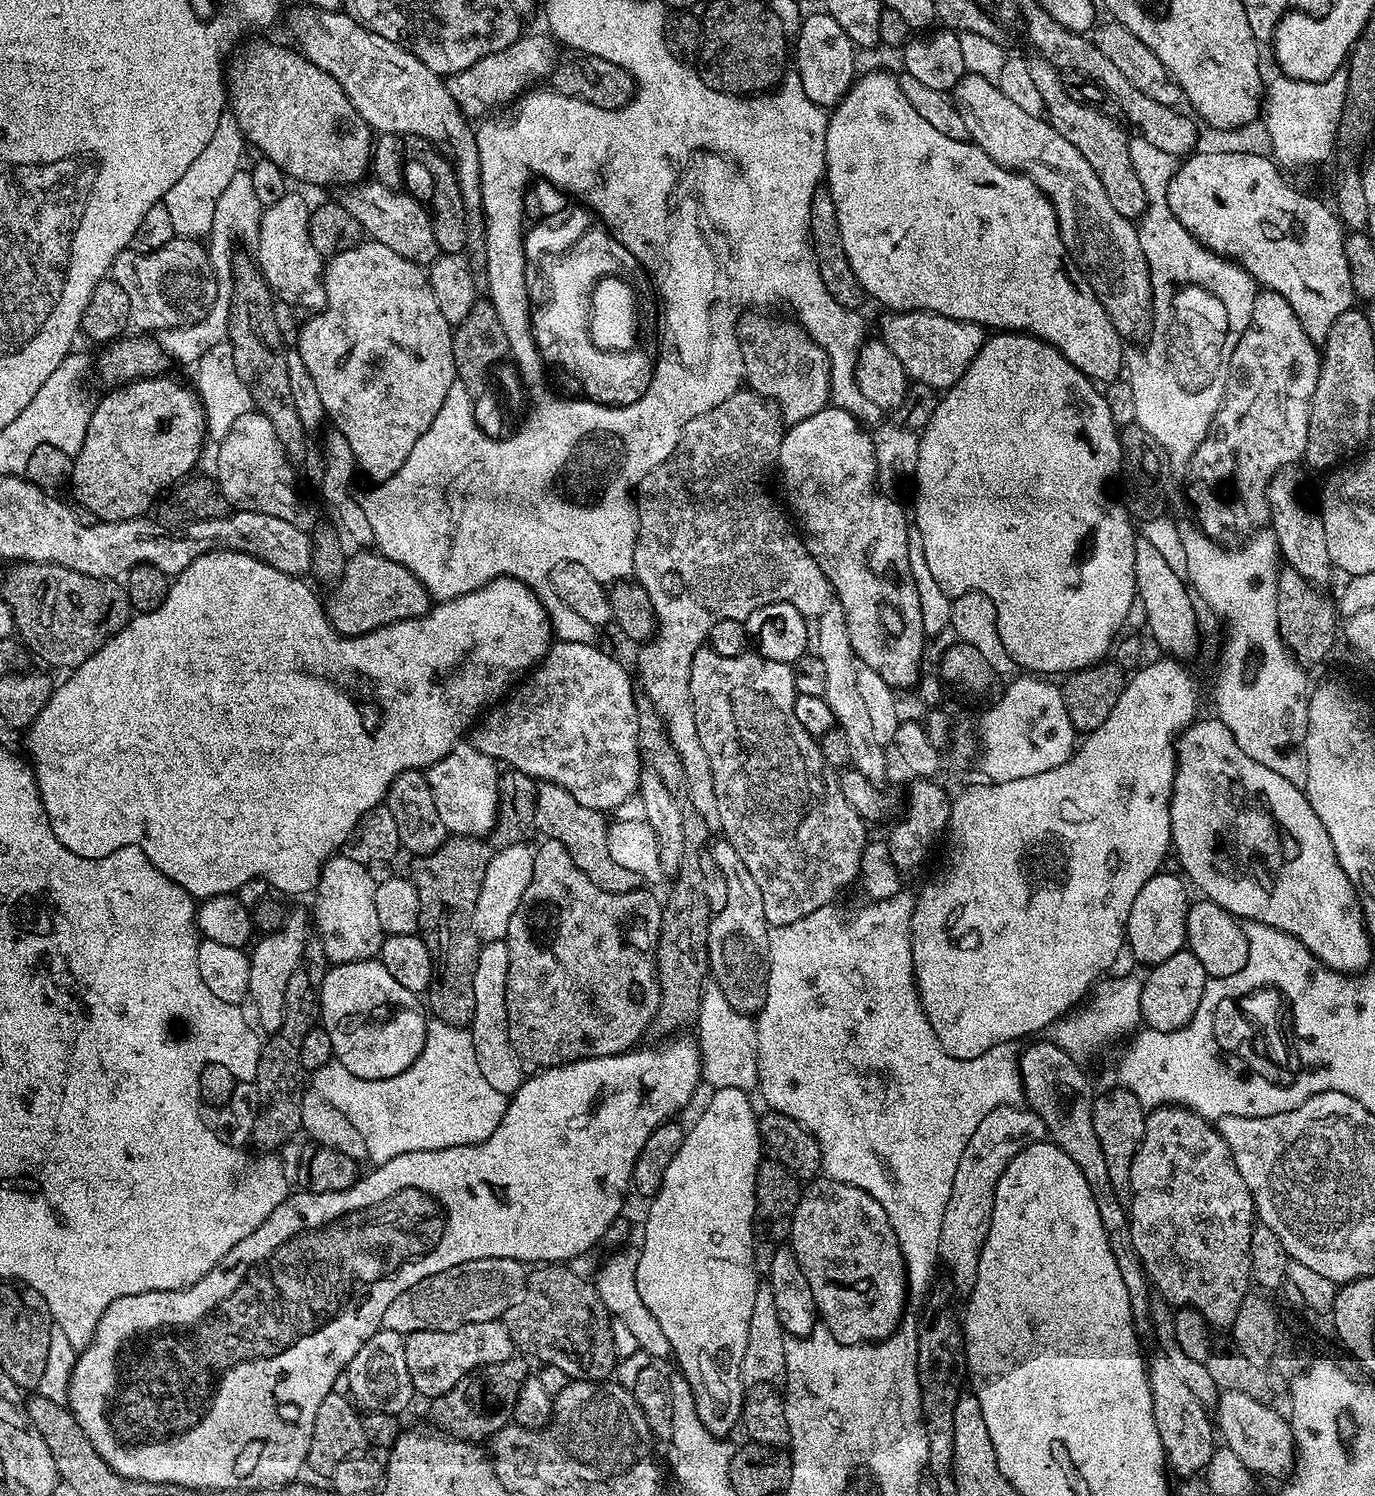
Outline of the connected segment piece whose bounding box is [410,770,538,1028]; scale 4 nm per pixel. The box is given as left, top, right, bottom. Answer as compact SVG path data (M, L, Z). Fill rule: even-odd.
M501 771L500 812L496 815L496 827L492 829L490 839L452 836L445 840L438 850L425 856L417 856L411 861L413 864L410 879L418 890L418 906L420 907L418 932L423 936L432 955L432 980L428 983L426 1008L435 1019L446 1022L455 1028L468 1028L474 1018L474 970L478 970L478 954L482 947L482 941L476 935L472 925L472 915L478 898L478 890L482 890L482 878L486 878L486 866L490 866L490 858L494 858L497 850L525 843L529 839L528 835L537 831L535 824L537 785L537 781L533 780L531 776L521 772Z

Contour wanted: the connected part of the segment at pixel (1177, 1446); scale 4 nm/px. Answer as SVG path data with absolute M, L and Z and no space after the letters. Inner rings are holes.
M1156 1354L1147 1365L1147 1370L1148 1385L1154 1402L1154 1422L1158 1422L1158 1434L1162 1438L1167 1467L1180 1476L1199 1477L1214 1451L1214 1424L1210 1419L1209 1409L1201 1400L1194 1398L1194 1394L1190 1394L1190 1389L1184 1385L1184 1380L1180 1379L1174 1366L1170 1366L1164 1355Z

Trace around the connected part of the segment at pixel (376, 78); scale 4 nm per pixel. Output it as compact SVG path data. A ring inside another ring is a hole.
M311 6L296 8L292 12L292 32L296 35L299 51L314 66L326 70L338 86L350 98L354 110L368 123L369 128L377 133L399 132L408 136L420 136L440 149L456 169L458 186L462 190L464 205L468 211L468 230L471 239L476 242L483 241L484 226L480 211L480 163L478 162L478 146L476 145L476 133L469 117L461 112L460 107L454 102L447 83L436 73L430 70L416 57L413 52L407 52L400 45L374 34L357 24L351 16L343 11L321 12Z

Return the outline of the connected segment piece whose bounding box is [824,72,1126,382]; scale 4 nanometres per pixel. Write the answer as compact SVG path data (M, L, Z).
M868 72L855 81L840 102L831 109L826 130L826 190L832 195L834 206L838 210L838 230L842 230L842 247L846 249L846 258L850 258L850 266L854 266L854 274L858 282L862 282L865 293L872 296L880 304L885 304L892 312L933 312L951 320L965 320L978 324L985 330L1003 330L1005 332L1027 332L1029 336L1037 336L1050 346L1054 346L1084 376L1093 381L1111 382L1121 379L1126 368L1126 344L1120 339L1118 330L1114 330L1114 322L1110 322L1110 314L1098 302L1090 282L1081 274L1072 260L1071 254L1060 237L1060 227L1054 206L1048 196L1038 190L1038 186L1020 172L1004 168L986 154L971 139L955 140L946 138L946 134L938 134L930 122L925 122L918 115L918 110L910 106L906 94L902 94L899 79L888 72Z

